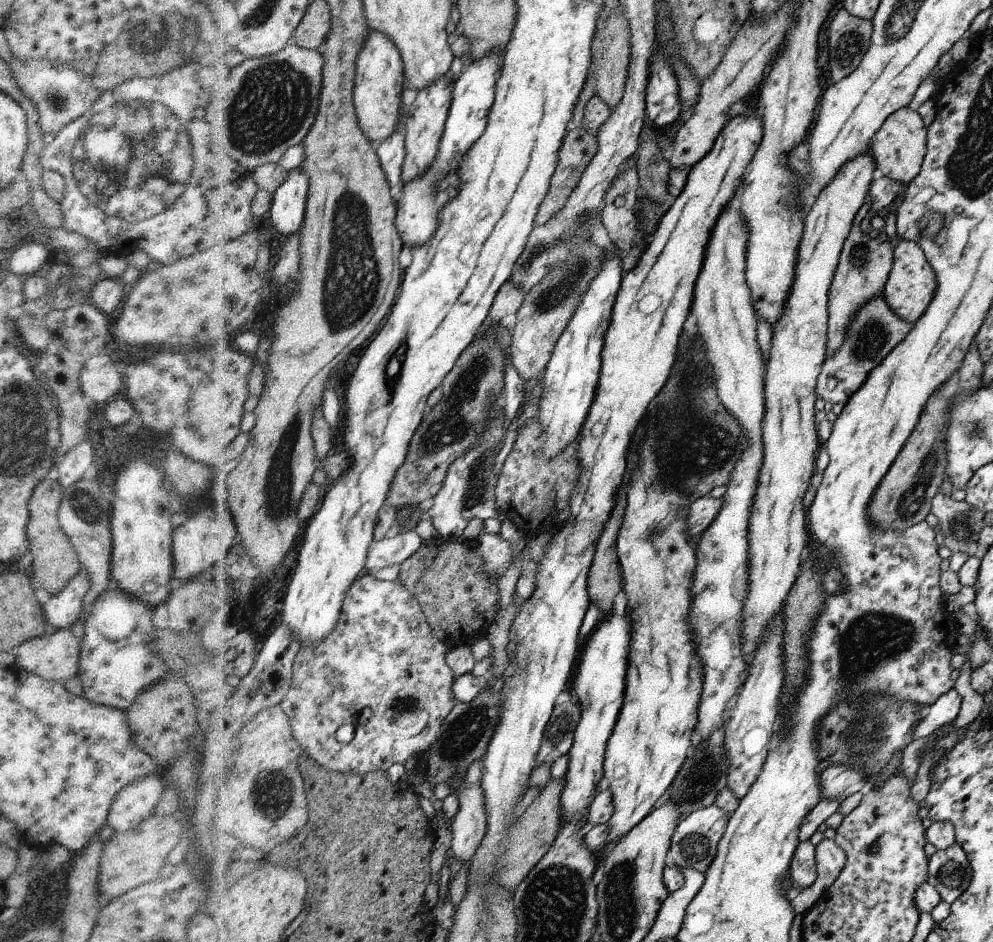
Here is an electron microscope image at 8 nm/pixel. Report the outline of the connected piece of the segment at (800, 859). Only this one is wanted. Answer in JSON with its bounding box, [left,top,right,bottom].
[790,840,818,890]

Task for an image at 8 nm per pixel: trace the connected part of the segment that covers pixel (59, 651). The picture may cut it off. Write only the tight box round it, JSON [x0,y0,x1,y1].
[14,630,81,681]

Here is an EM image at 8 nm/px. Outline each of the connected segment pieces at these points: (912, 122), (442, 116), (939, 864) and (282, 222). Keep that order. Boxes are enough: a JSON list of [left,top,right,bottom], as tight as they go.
[[870,107,926,185],[403,76,455,185],[928,843,972,904],[270,169,310,234]]

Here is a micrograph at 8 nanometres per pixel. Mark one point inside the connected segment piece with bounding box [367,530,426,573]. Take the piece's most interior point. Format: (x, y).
(396, 549)

